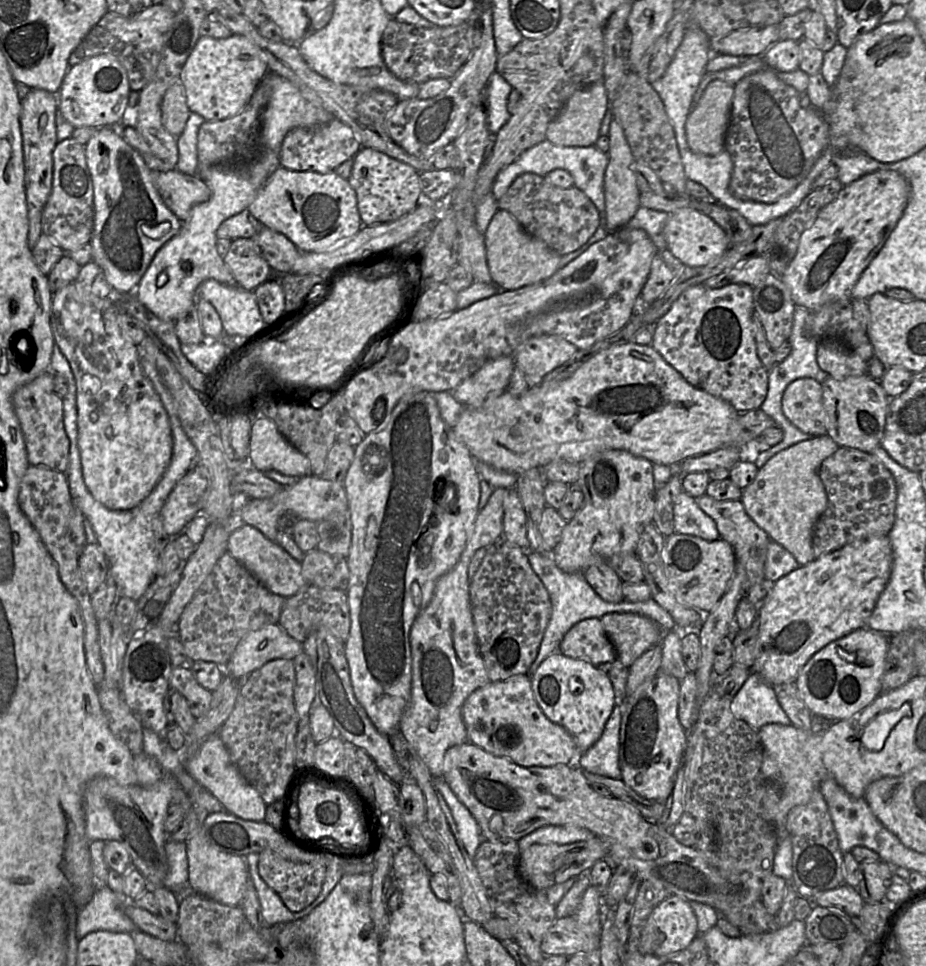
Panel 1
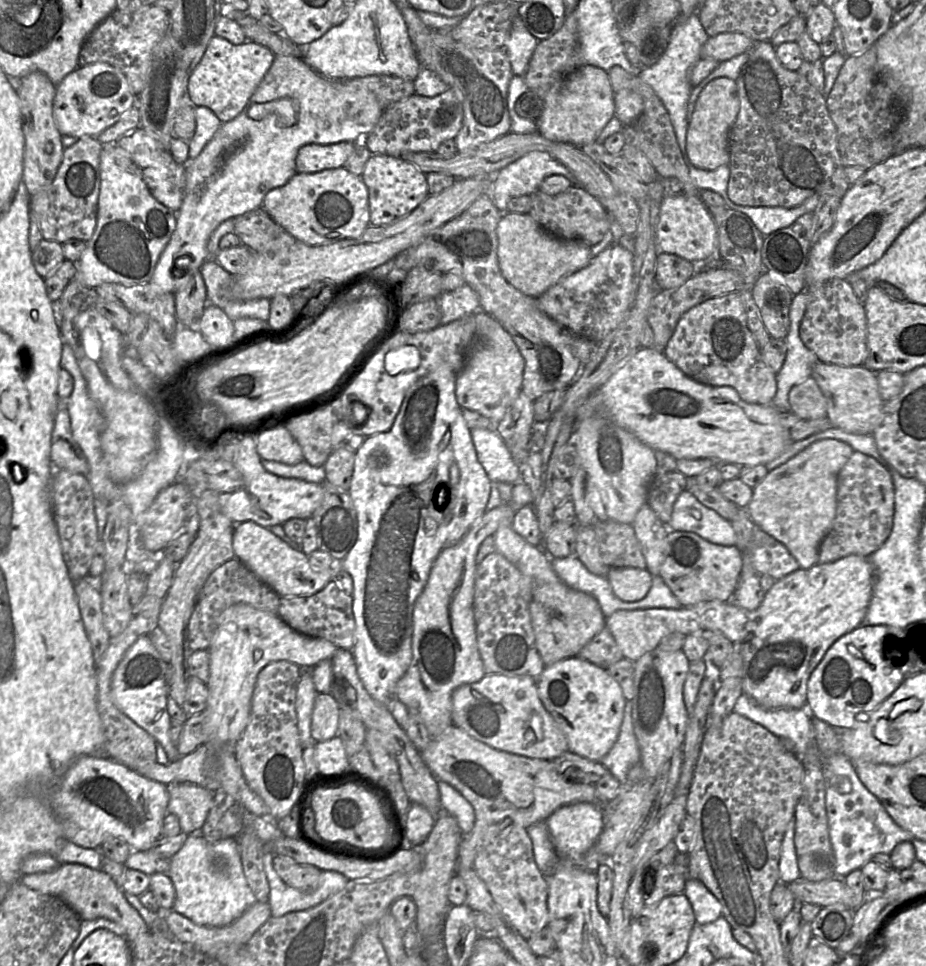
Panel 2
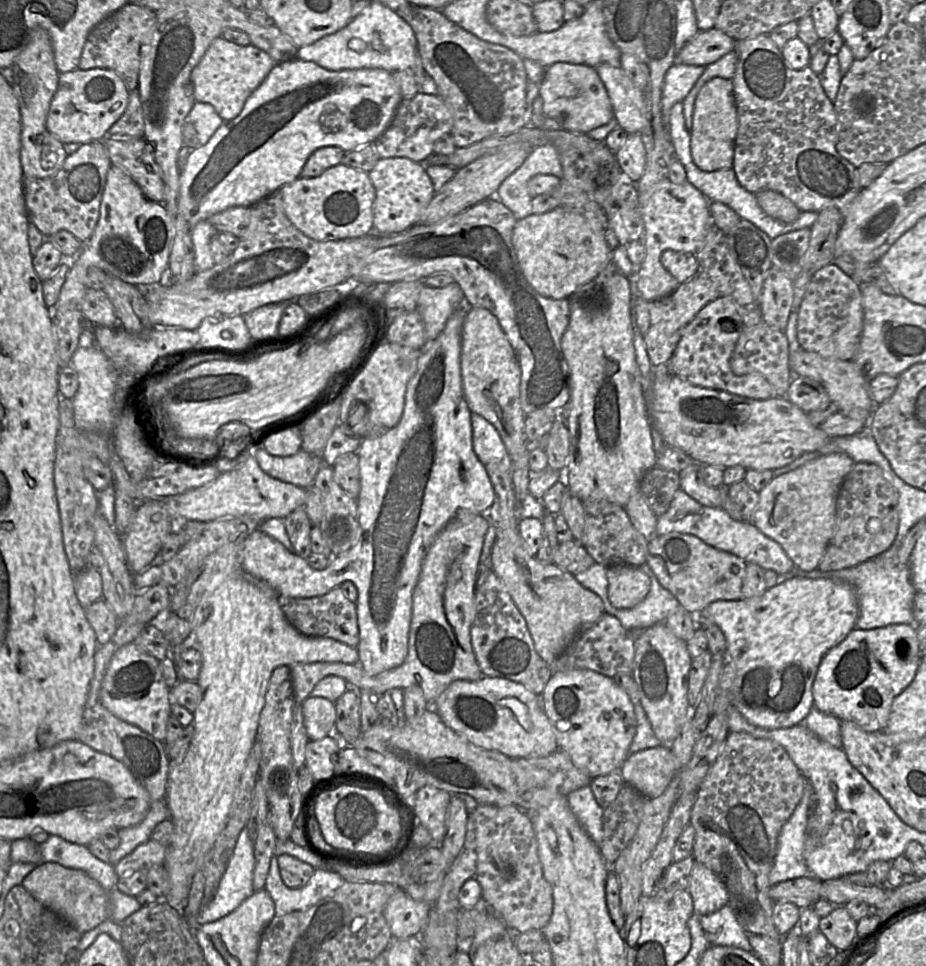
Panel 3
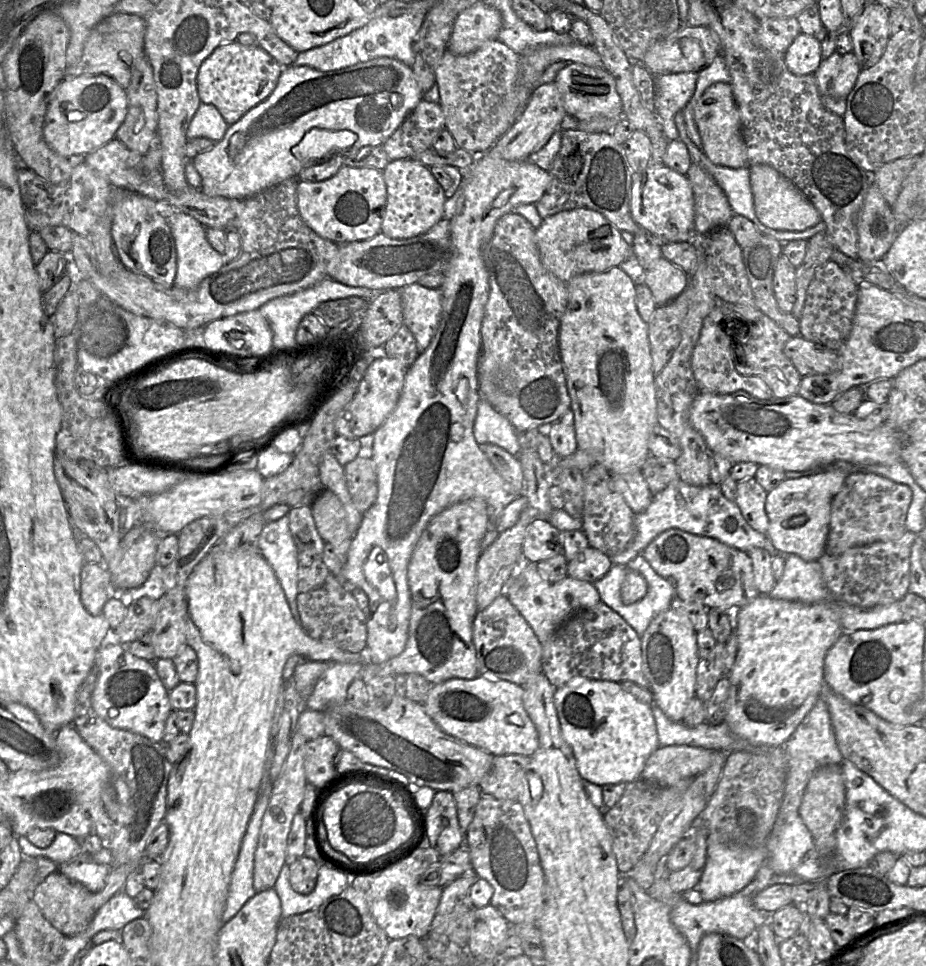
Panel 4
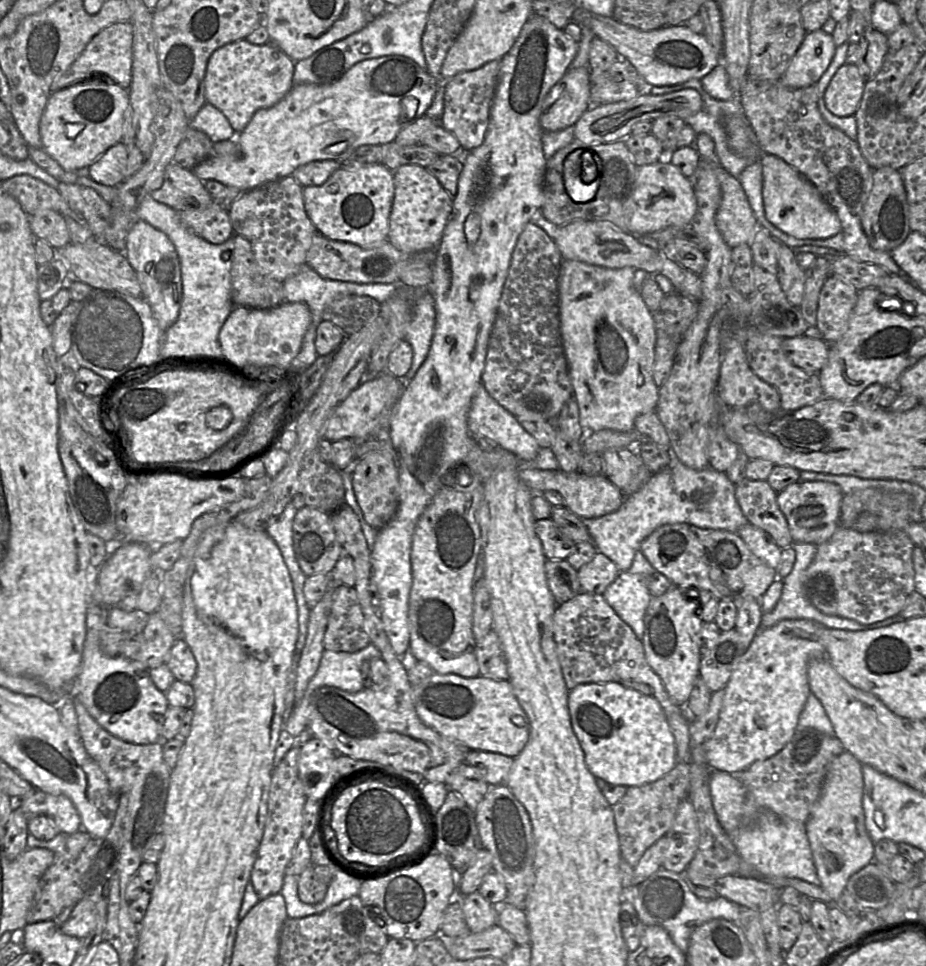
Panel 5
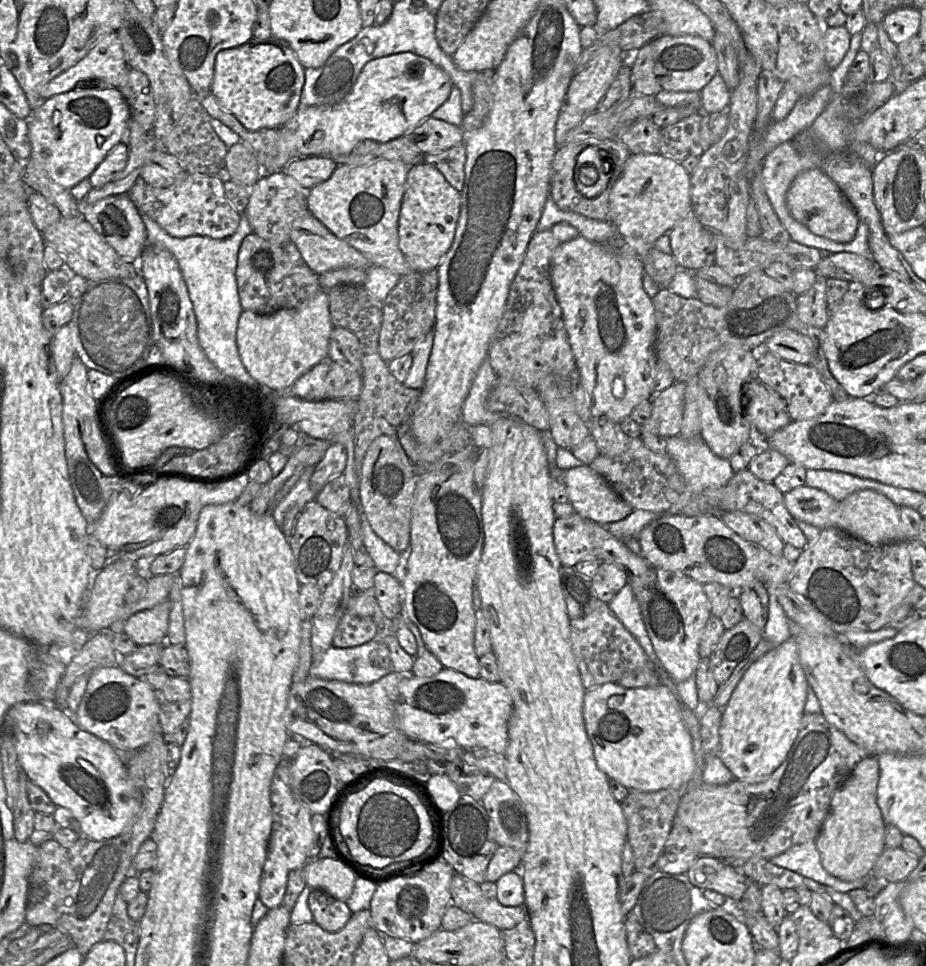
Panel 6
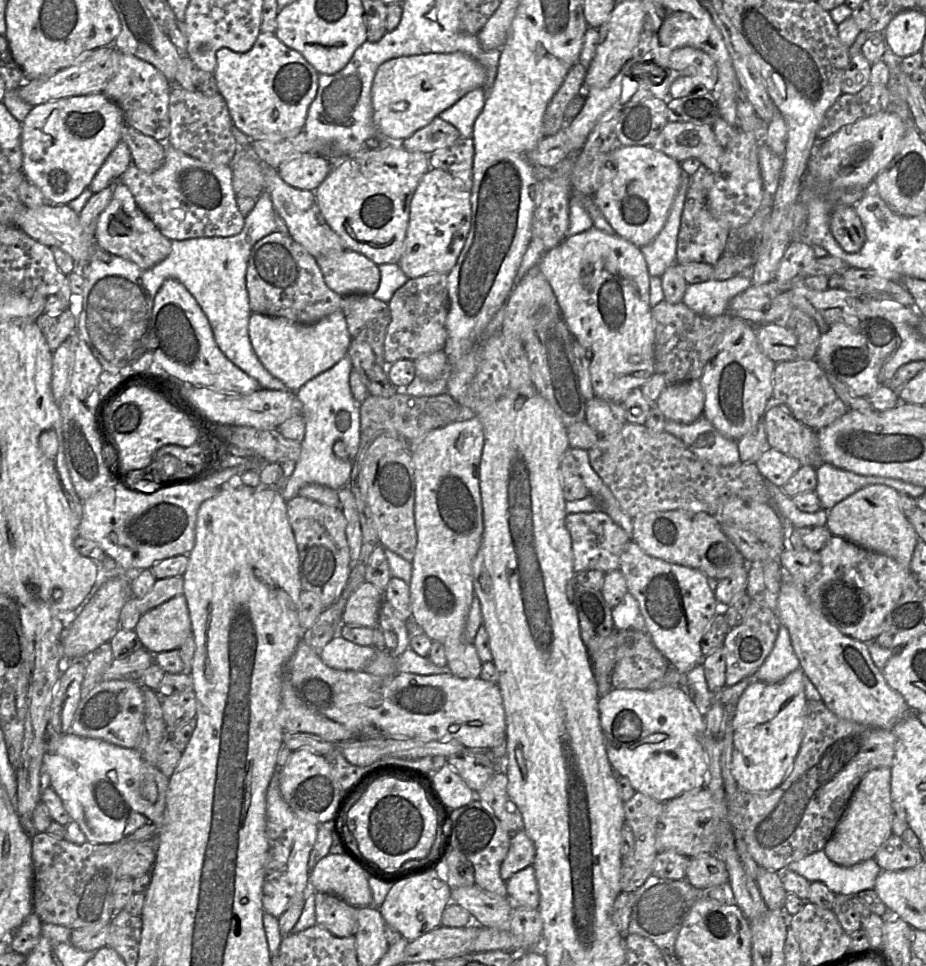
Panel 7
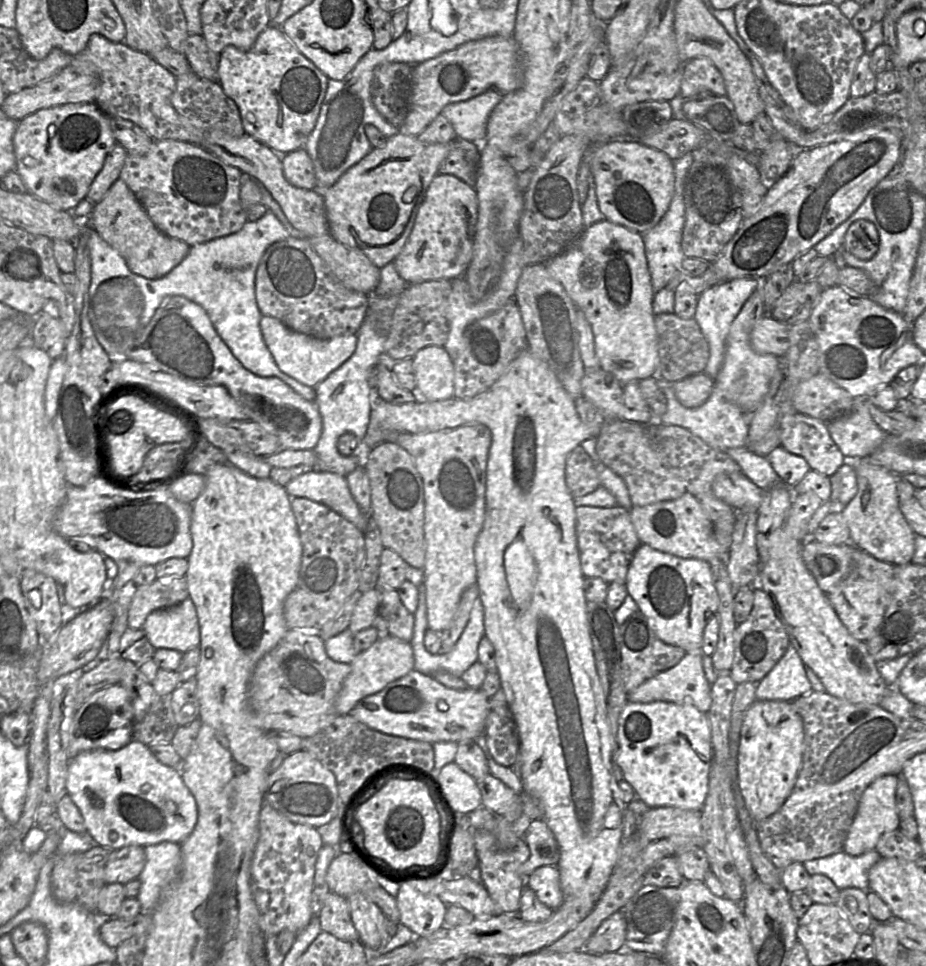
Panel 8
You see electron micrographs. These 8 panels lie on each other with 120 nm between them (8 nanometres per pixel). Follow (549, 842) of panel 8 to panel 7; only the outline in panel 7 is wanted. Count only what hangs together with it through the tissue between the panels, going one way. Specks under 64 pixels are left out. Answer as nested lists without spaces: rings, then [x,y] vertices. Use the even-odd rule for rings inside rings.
[[[524,830],[511,835],[507,856],[500,867],[501,878],[507,881],[516,872],[532,866],[535,855],[535,845]]]

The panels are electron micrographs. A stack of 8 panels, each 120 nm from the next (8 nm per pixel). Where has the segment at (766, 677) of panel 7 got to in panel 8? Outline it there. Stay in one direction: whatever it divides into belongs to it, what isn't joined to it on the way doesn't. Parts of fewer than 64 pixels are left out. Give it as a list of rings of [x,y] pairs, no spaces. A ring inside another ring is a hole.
[[[790,644],[783,657],[758,683],[756,699],[794,701],[812,692],[805,673],[805,664]]]

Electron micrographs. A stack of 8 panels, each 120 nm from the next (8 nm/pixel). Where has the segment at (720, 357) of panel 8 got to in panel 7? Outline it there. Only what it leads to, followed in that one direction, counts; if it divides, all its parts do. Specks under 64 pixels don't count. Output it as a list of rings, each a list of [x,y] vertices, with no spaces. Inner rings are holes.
[[[750,274],[737,275],[730,279],[711,280],[688,284],[683,303],[704,317],[717,317],[727,313],[732,298],[754,285]]]

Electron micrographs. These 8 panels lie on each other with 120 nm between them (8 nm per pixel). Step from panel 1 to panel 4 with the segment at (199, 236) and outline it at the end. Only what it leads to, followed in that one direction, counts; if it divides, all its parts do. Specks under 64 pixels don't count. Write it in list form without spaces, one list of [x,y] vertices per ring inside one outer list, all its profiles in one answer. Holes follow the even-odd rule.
[[[377,58],[361,62],[343,69],[322,72],[308,66],[284,67],[273,92],[261,103],[251,108],[240,120],[229,125],[224,137],[208,151],[198,153],[192,164],[201,177],[200,191],[209,197],[224,197],[241,200],[252,197],[288,179],[297,178],[302,170],[316,165],[337,154],[342,157],[353,156],[364,146],[380,146],[395,132],[406,116],[423,99],[424,92],[419,88],[410,66],[392,58]]]

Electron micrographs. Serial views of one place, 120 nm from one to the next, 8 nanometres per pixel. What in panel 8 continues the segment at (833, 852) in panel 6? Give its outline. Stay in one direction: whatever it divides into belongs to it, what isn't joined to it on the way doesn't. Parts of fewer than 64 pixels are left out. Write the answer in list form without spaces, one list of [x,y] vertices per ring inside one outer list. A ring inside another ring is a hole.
[[[890,774],[875,779],[862,793],[858,807],[843,845],[843,852],[858,856],[874,850],[881,837],[900,827],[896,808],[898,776]]]

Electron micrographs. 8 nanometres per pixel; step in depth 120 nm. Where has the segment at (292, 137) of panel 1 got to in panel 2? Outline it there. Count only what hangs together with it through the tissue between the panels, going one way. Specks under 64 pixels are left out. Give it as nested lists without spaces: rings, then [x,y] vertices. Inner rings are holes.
[[[342,141],[333,144],[307,144],[299,148],[295,159],[296,172],[316,173],[343,167],[357,143]]]

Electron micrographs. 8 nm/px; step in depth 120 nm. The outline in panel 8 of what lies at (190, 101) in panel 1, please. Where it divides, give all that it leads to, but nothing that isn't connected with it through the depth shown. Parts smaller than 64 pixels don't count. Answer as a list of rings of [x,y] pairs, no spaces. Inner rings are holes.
[[[269,24],[252,47],[242,51],[232,45],[220,53],[218,83],[237,105],[246,134],[276,152],[280,160],[288,153],[304,149],[314,129],[327,90],[328,78],[286,37],[280,27]]]

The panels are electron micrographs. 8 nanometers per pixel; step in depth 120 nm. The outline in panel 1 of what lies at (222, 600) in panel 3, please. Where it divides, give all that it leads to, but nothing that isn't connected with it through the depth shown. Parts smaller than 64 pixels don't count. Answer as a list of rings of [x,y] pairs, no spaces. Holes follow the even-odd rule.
[[[268,624],[248,632],[238,643],[229,662],[221,667],[226,675],[242,681],[271,660],[293,660],[302,652],[303,643],[289,636],[279,624]]]

